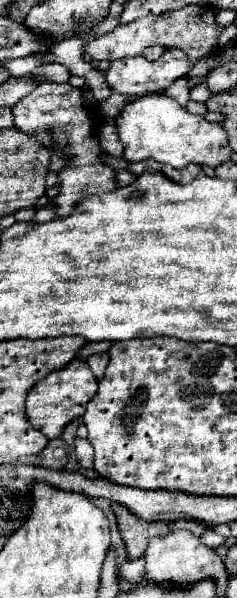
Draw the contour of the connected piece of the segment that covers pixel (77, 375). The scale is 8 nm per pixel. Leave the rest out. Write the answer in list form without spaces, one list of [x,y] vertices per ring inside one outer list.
[[[75,359],[67,367],[41,379],[27,395],[27,417],[35,429],[43,431],[49,439],[63,435],[63,429],[77,417],[85,413],[85,405],[97,393],[97,377],[91,373],[87,361]]]

